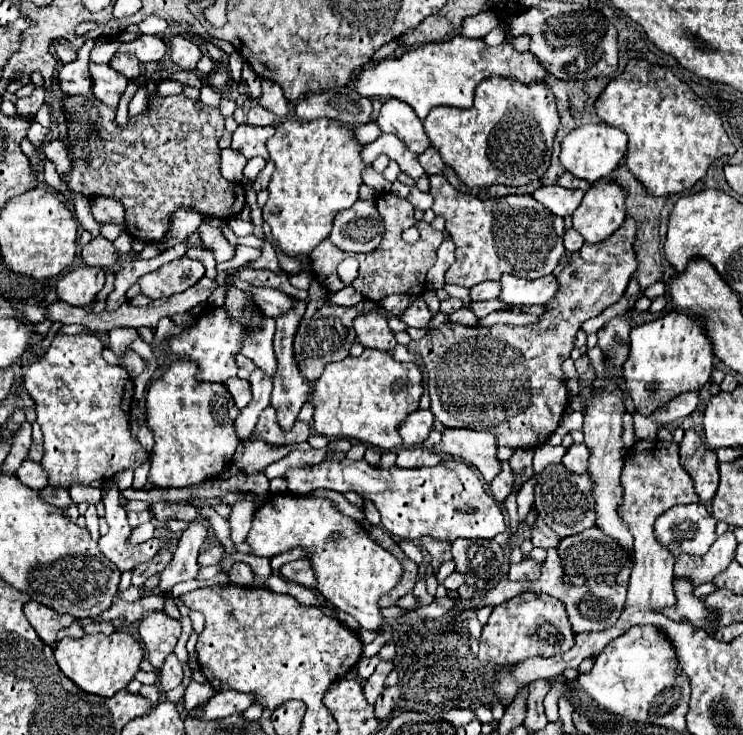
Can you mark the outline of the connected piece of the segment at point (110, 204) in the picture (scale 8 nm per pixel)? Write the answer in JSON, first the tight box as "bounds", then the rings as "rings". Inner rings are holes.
{"bounds":[91,197,123,225],"rings":[[[93,197],[91,213],[99,223],[119,223],[123,225],[123,205],[113,197]]]}

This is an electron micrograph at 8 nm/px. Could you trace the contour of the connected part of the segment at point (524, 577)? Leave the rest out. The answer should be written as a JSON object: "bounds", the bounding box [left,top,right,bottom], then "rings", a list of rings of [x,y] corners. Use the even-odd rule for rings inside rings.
{"bounds":[509,559,541,581],"rings":[[[523,559],[517,565],[511,565],[509,569],[509,579],[511,581],[533,581],[541,575],[541,563],[531,561],[531,559]]]}

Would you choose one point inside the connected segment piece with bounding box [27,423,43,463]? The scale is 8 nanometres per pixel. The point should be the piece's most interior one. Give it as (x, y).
(36, 452)

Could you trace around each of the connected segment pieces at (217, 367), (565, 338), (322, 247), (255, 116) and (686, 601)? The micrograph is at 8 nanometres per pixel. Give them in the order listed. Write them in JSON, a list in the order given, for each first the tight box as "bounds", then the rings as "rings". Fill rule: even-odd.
[{"bounds":[169,307,243,383],"rings":[[[223,307],[209,309],[197,317],[197,325],[189,331],[183,331],[177,337],[169,337],[169,345],[175,355],[187,357],[199,363],[201,373],[197,373],[199,381],[213,381],[213,383],[225,383],[229,377],[237,375],[237,365],[235,365],[235,355],[239,353],[239,343],[243,339],[243,327],[235,321],[231,321],[225,315]]]},{"bounds":[407,219,637,449],"rings":[[[627,219],[609,239],[601,241],[601,243],[593,243],[593,245],[583,245],[581,251],[575,251],[571,253],[571,263],[561,269],[557,273],[557,283],[559,283],[559,289],[553,297],[553,301],[549,301],[547,307],[543,307],[543,313],[537,317],[539,321],[535,325],[491,325],[491,327],[467,327],[467,325],[459,325],[459,323],[443,323],[441,327],[437,329],[431,329],[423,339],[419,341],[411,341],[407,345],[409,353],[419,353],[425,361],[425,367],[429,371],[429,393],[431,393],[431,413],[435,415],[435,419],[439,419],[445,427],[465,427],[465,429],[475,429],[475,431],[491,431],[495,437],[497,437],[497,445],[503,445],[503,447],[511,447],[511,449],[537,449],[541,445],[545,445],[545,441],[549,439],[549,435],[559,427],[559,421],[569,405],[569,391],[565,387],[565,381],[563,381],[563,361],[571,355],[573,351],[573,343],[575,343],[575,337],[577,337],[577,331],[581,329],[581,325],[591,319],[591,317],[597,317],[599,313],[603,313],[603,309],[607,309],[609,305],[617,303],[625,289],[627,289],[627,283],[631,279],[631,275],[635,273],[637,269],[637,259],[633,255],[633,237],[635,237],[635,221],[633,219]]]},{"bounds":[311,241,349,291],"rings":[[[321,241],[317,245],[317,249],[313,249],[311,253],[311,267],[315,271],[315,275],[319,277],[321,283],[327,285],[329,291],[339,291],[343,287],[343,283],[339,281],[339,275],[337,275],[337,265],[347,259],[349,253],[337,249],[331,241]]]},{"bounds":[247,105,275,125],"rings":[[[253,105],[247,113],[247,123],[249,125],[273,125],[275,115],[269,113],[269,109],[261,109],[261,105]]]},{"bounds":[663,581,715,633],"rings":[[[675,581],[675,597],[677,597],[677,605],[671,609],[663,609],[663,613],[673,619],[673,621],[681,621],[687,619],[691,621],[695,627],[701,627],[709,633],[713,633],[715,629],[711,629],[705,619],[711,615],[709,607],[705,607],[705,603],[697,597],[693,597],[693,585],[689,581]]]}]

